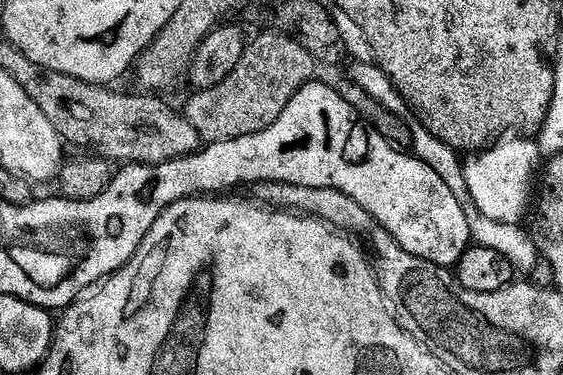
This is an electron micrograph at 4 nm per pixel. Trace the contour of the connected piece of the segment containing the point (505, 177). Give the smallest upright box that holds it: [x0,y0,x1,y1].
[465,138,540,225]

